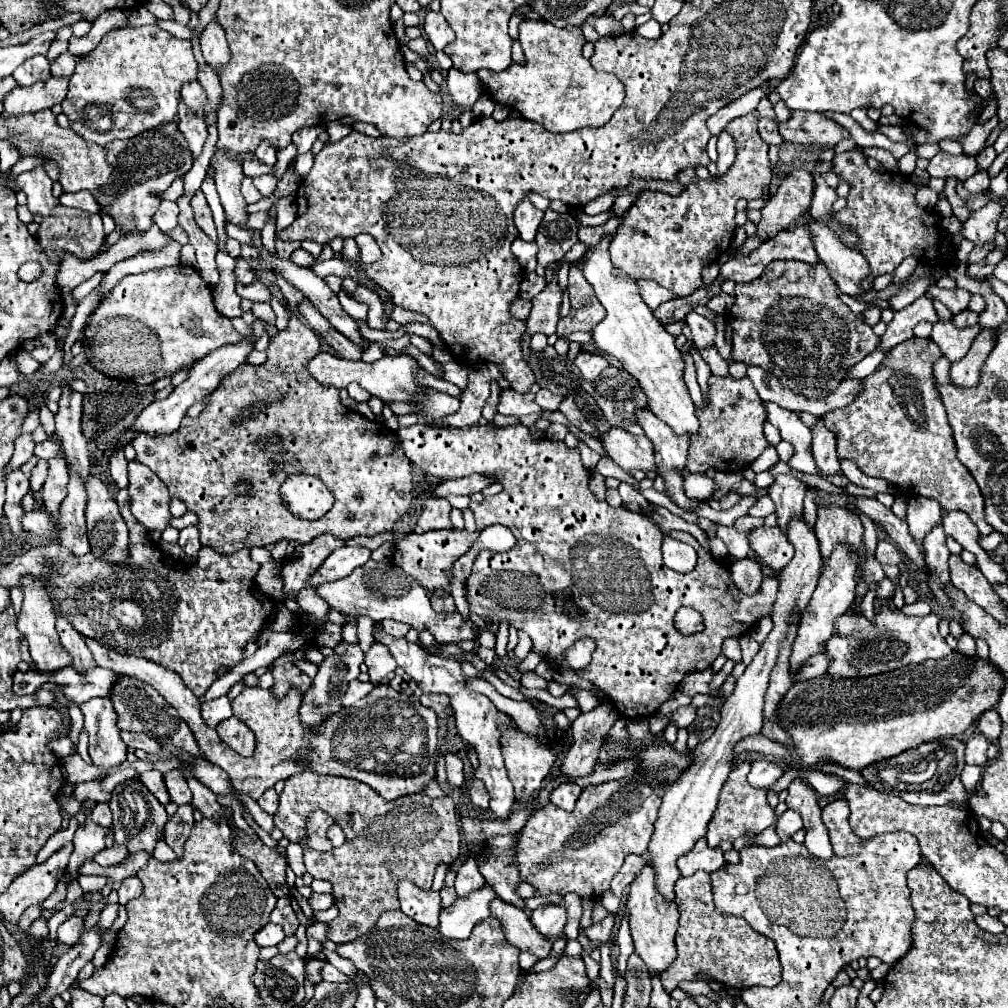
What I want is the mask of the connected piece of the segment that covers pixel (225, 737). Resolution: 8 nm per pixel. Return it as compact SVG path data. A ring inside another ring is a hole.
M231 716L217 724L217 734L223 744L227 744L231 750L235 750L241 756L251 756L255 750L255 734L237 718Z

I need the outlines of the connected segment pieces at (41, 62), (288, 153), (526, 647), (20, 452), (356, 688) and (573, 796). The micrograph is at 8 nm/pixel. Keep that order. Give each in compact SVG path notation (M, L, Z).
M35 56L29 58L27 62L23 62L23 66L19 66L13 72L13 78L17 80L19 86L31 86L39 80L47 80L51 76L49 72L49 60L45 56Z
M289 144L285 150L279 150L277 152L277 164L273 166L275 170L273 170L273 174L277 176L277 178L281 178L283 176L283 172L287 170L287 166L291 164L291 160L295 158L295 154L297 154L297 150L295 150L295 146L293 144Z
M518 631L518 644L514 649L514 654L519 661L523 661L529 654L532 641L530 637L522 631Z
M21 434L21 436L17 438L17 442L15 442L13 458L11 458L11 460L9 460L9 464L5 466L3 476L7 476L7 474L11 474L13 470L21 468L21 466L23 466L23 464L33 456L33 448L35 448L35 444L33 444L31 434Z
M353 680L353 682L349 684L349 688L347 688L347 692L343 694L343 707L353 706L359 698L363 698L365 694L369 694L371 690L373 690L373 684L371 684L371 682L359 682L359 680Z
M561 784L557 790L553 790L551 802L563 810L573 810L579 794L581 794L581 788L577 784Z

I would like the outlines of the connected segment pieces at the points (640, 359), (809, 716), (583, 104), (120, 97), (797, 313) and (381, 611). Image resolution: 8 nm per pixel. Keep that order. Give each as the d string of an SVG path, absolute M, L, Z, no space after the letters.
M603 236L603 240L595 246L595 248L589 248L583 256L583 260L579 262L579 268L583 270L587 282L593 286L599 302L603 304L603 308L607 310L607 316L595 326L593 330L593 340L597 344L599 350L615 356L623 370L627 370L641 386L643 394L647 396L647 404L649 404L649 410L661 418L663 422L667 422L667 426L671 426L677 434L691 434L699 428L699 420L695 416L695 404L687 392L687 386L683 382L683 362L681 362L681 352L679 348L675 346L675 338L653 318L653 312L651 308L643 302L643 298L639 296L639 286L635 280L631 278L617 278L613 276L613 262L609 258L609 236Z
M953 652L943 660L927 660L923 664L909 664L899 670L877 674L871 678L859 680L833 680L827 676L795 682L785 694L783 704L777 710L777 718L781 726L791 734L795 750L787 750L785 746L777 746L771 740L765 740L763 734L755 734L755 738L745 738L735 746L735 756L741 752L761 752L775 756L779 762L787 762L791 754L797 754L805 768L817 764L819 760L833 760L845 768L863 770L865 766L899 756L905 750L917 748L925 742L943 740L943 738L957 738L965 730L969 730L987 710L993 710L999 702L999 694L1005 688L1001 670L989 662L989 658L981 656L965 656L961 652Z
M523 20L519 24L519 38L521 38L521 46L527 58L525 66L519 64L511 64L507 70L503 72L491 72L491 70L479 70L477 76L479 80L487 86L487 94L503 104L513 108L515 112L519 112L525 120L537 122L541 124L545 130L561 134L561 132L573 132L577 128L585 128L585 126L605 126L613 112L623 104L625 98L625 88L619 82L619 78L615 74L607 74L607 72L597 72L591 62L587 58L583 58L581 48L585 44L581 26L567 26L567 28L555 28L549 22L541 22L541 20Z
M159 26L111 30L89 54L89 60L77 64L61 108L79 136L105 146L117 138L133 138L159 124L173 122L179 90L195 78L197 62L189 40L175 38Z
M775 260L759 278L755 278L755 282L737 284L735 302L727 312L727 320L733 326L735 360L773 372L785 388L803 392L807 398L823 398L827 392L835 390L847 370L879 346L879 336L865 324L863 316L853 314L835 292L835 280L827 274L823 262L817 266L807 266L805 262L795 260Z
M369 560L365 566L359 566L347 578L339 582L327 582L327 586L319 586L317 594L327 600L329 606L339 612L353 616L369 616L375 622L385 618L393 618L397 622L405 622L415 630L429 630L439 644L475 640L481 634L481 628L475 626L469 618L463 618L457 610L453 612L435 612L431 608L427 590L419 586L411 576L407 576L393 562L373 562Z

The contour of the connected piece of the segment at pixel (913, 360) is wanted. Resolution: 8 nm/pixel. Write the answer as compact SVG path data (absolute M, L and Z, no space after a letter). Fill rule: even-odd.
M911 338L897 344L887 352L877 370L863 380L865 388L855 394L855 400L845 408L825 414L825 422L827 428L831 428L833 432L837 430L839 434L837 454L841 460L853 460L867 476L883 478L905 494L937 500L941 504L943 516L953 510L961 510L975 522L981 534L989 534L991 528L987 526L987 522L983 522L981 490L979 486L975 486L975 478L971 478L971 472L955 458L953 432L947 422L945 406L939 398L939 392L935 390L933 362L939 356L941 350L939 346L935 346L935 342L931 342L931 338Z

